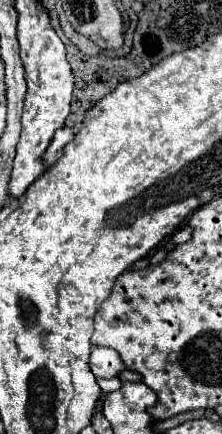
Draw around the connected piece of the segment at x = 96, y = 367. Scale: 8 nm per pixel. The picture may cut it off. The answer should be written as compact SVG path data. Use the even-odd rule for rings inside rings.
M91 347L91 359L89 359L91 371L95 377L117 377L125 367L119 359L119 355L109 347Z

